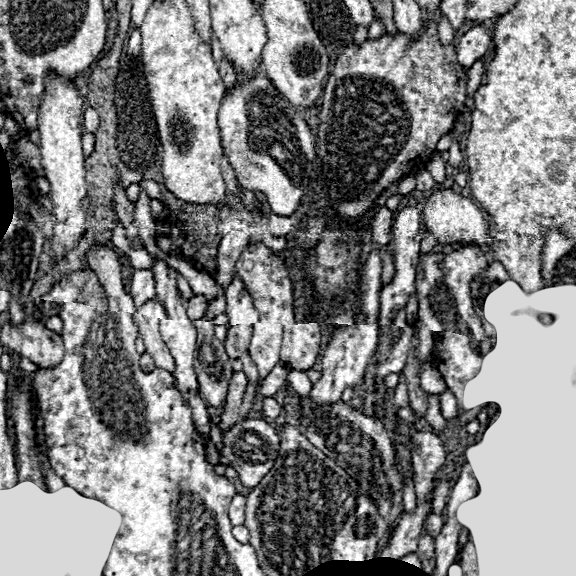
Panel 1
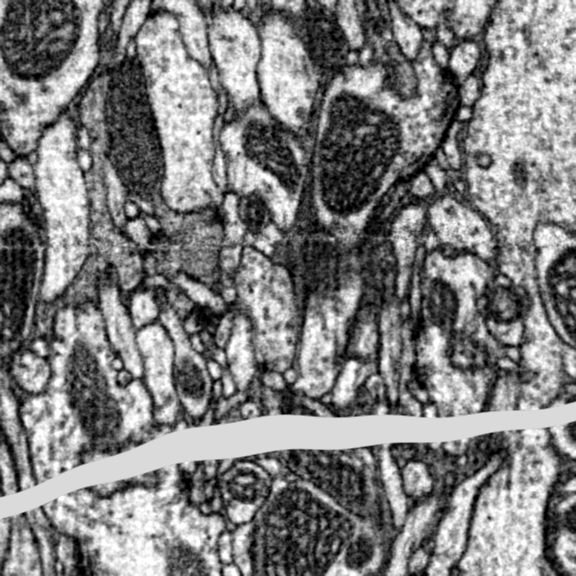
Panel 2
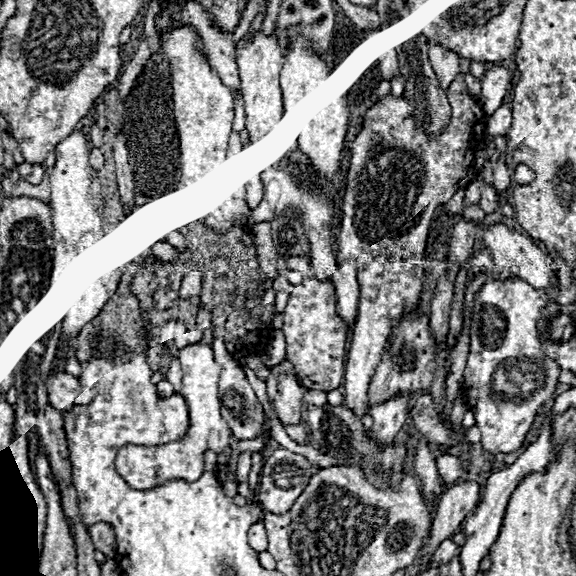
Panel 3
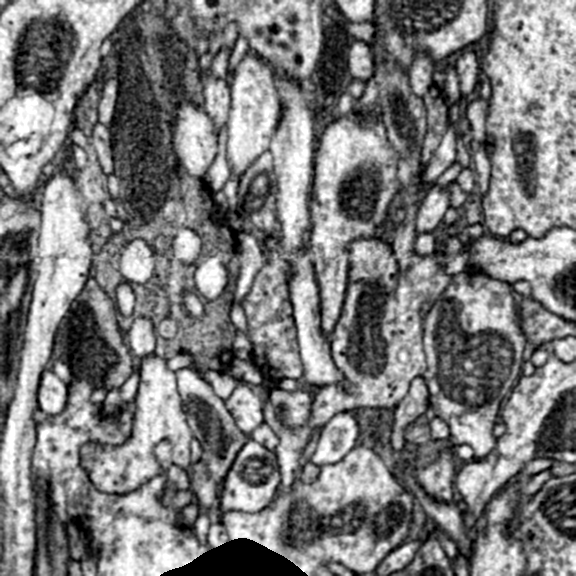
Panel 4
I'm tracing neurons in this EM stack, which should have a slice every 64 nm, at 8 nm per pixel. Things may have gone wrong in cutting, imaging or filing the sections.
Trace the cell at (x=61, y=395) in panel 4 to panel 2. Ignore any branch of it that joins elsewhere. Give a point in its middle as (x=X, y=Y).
(x=32, y=373)

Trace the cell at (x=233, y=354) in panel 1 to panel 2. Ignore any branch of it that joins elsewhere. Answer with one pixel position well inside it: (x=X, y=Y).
(x=222, y=335)

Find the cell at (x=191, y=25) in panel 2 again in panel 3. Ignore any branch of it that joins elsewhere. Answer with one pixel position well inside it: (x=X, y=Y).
(x=222, y=57)

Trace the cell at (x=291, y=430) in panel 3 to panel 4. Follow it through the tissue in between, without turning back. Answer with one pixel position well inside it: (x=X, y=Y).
(x=264, y=435)

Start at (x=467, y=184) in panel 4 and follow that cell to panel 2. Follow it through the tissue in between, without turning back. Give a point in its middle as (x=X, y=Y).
(x=450, y=145)

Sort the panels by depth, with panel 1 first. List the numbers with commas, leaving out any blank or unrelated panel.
1, 2, 3, 4

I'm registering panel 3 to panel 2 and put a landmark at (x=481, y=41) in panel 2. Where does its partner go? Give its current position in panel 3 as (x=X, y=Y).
(x=512, y=65)

